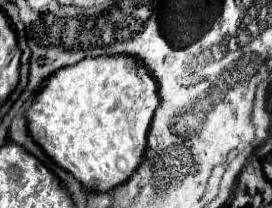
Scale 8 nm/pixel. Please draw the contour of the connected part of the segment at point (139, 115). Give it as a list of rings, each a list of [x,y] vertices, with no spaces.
[[[118,54],[118,56],[104,56],[104,58],[86,58],[74,66],[68,66],[68,68],[62,68],[58,70],[56,74],[52,74],[46,82],[46,86],[42,88],[42,92],[36,96],[36,100],[32,102],[30,110],[26,112],[26,120],[28,120],[28,130],[32,134],[32,138],[46,150],[46,154],[60,166],[64,168],[66,172],[70,172],[78,182],[82,182],[84,188],[88,190],[94,190],[94,192],[108,192],[112,190],[114,186],[126,182],[126,178],[130,178],[130,174],[134,174],[134,170],[140,166],[142,158],[144,158],[144,150],[146,150],[146,136],[148,136],[148,130],[150,130],[150,122],[162,102],[160,94],[158,94],[158,82],[152,78],[152,74],[140,64],[136,64],[138,60],[134,56],[126,56],[126,54]]]

